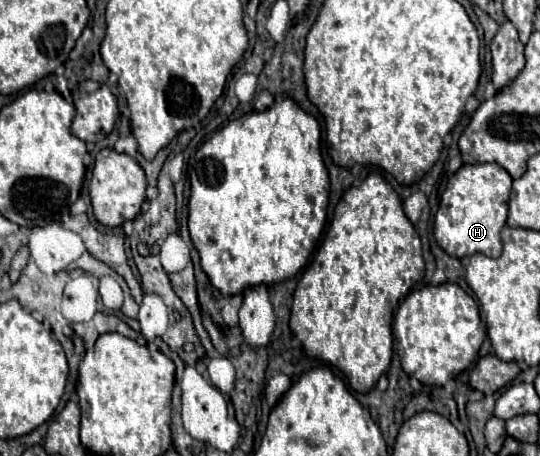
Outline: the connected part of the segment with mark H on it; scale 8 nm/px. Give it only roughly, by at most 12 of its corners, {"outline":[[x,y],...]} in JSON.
{"outline":[[466,164],[434,220],[456,258],[502,254],[510,174]]}

